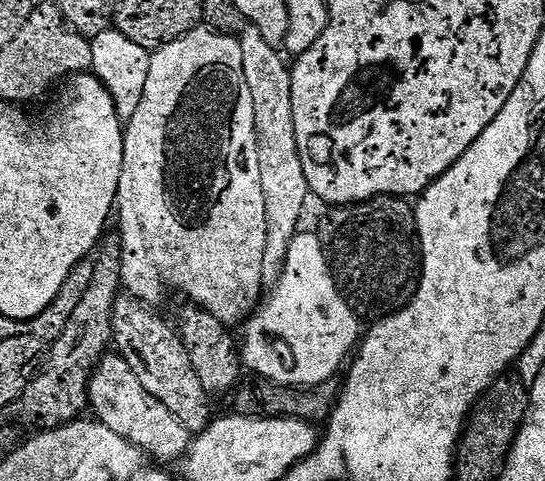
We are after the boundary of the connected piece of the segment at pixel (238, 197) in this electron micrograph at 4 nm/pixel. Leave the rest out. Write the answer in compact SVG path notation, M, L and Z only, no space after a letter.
M197 26L167 46L150 55L149 49L130 42L126 34L109 30L91 37L93 66L91 71L110 90L114 106L125 125L122 176L118 182L115 211L120 212L120 253L122 254L122 285L127 295L143 300L145 305L160 306L168 288L177 288L198 308L204 308L223 324L240 326L256 311L265 291L262 282L262 254L266 250L266 201L262 199L262 178L259 176L257 132L254 130L254 101L243 73L242 48L235 36L222 35L207 26Z

